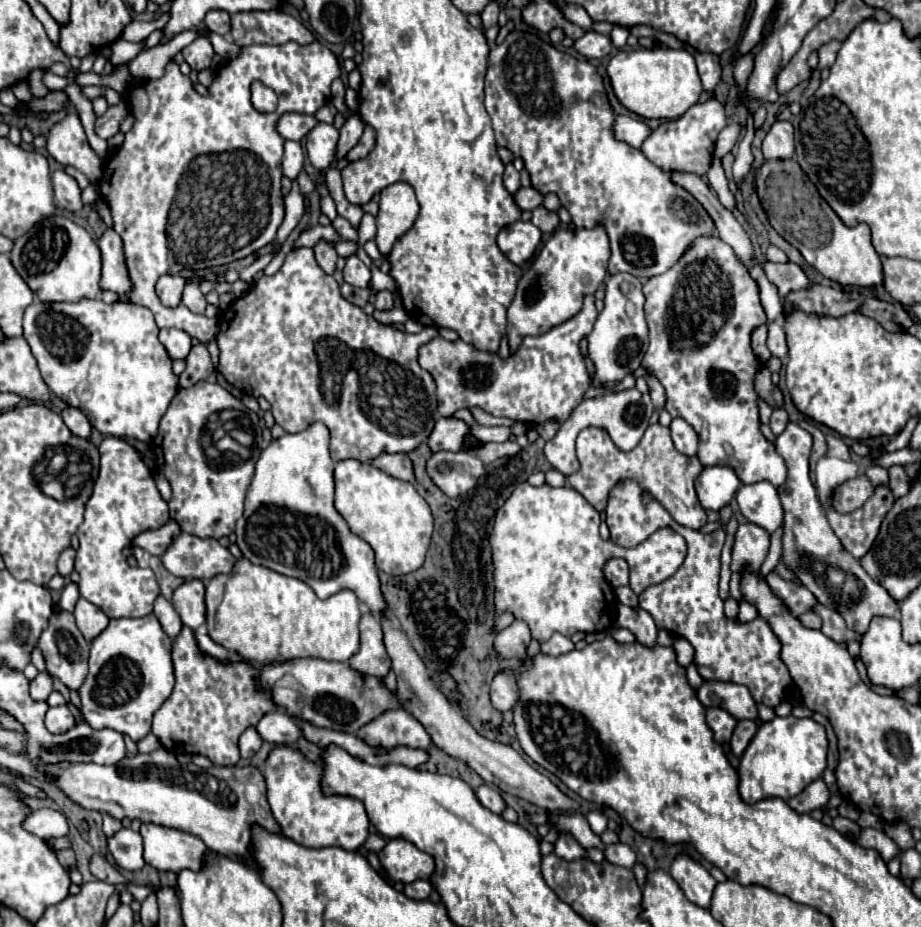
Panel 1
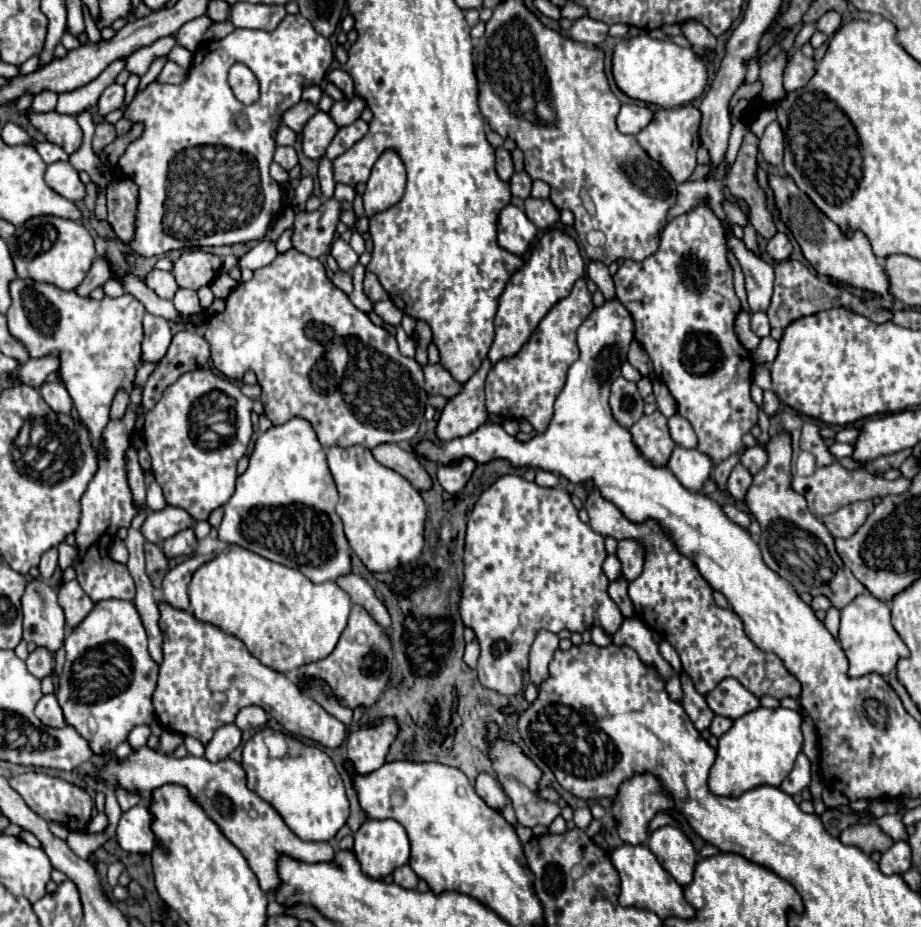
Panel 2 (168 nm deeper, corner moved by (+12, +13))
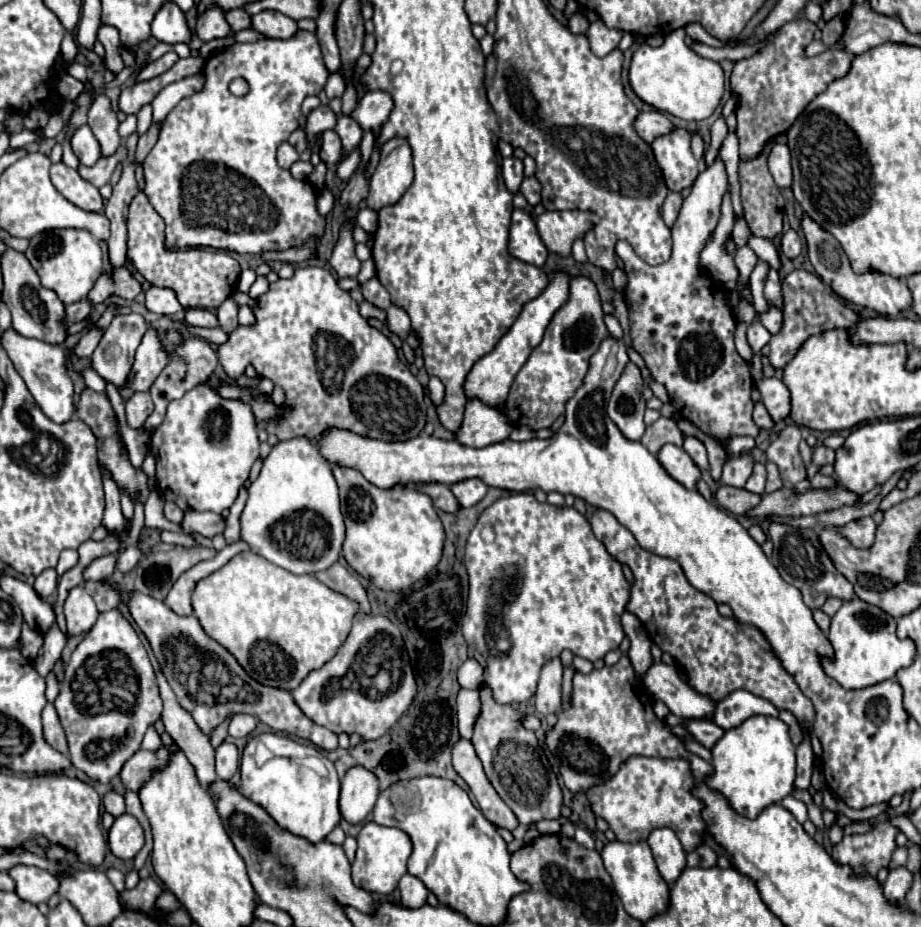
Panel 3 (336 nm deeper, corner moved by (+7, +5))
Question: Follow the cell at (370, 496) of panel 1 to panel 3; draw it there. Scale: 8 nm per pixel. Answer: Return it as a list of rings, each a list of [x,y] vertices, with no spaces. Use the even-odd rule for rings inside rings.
[[[332,468],[340,490],[340,508],[346,522],[342,556],[348,566],[384,592],[400,592],[426,578],[440,562],[446,540],[444,526],[432,498],[410,486],[380,490],[352,468]]]

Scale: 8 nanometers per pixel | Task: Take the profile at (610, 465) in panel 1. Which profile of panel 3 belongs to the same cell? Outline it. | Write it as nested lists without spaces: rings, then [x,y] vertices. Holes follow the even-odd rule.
[[[660,416],[652,426],[646,428],[642,440],[644,448],[652,454],[658,454],[658,450],[664,446],[664,444],[676,444],[676,446],[682,446],[682,432],[680,428],[676,426],[676,422],[672,418],[664,418]]]

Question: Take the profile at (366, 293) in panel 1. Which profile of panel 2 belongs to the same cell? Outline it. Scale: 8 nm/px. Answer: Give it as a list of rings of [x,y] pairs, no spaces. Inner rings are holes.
[[[339,270],[339,272],[335,272],[335,276],[333,276],[333,284],[337,286],[337,288],[341,288],[347,296],[353,292],[353,282],[351,282],[351,272],[343,272],[343,270]]]

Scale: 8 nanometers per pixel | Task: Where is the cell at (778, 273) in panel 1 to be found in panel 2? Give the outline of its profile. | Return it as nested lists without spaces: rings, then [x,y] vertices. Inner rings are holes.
[[[775,234],[769,240],[769,244],[767,244],[767,254],[775,262],[787,260],[789,254],[791,254],[791,250],[793,250],[793,246],[791,246],[791,242],[789,242],[789,238],[785,234]]]

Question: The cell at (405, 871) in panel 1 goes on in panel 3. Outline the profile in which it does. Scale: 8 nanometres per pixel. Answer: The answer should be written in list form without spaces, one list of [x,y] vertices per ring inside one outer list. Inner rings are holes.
[[[366,822],[360,834],[356,836],[356,840],[358,840],[358,850],[352,864],[354,886],[372,894],[390,896],[398,886],[398,880],[406,874],[406,862],[412,854],[412,842],[408,834],[402,832],[400,828],[386,828],[376,822]]]

